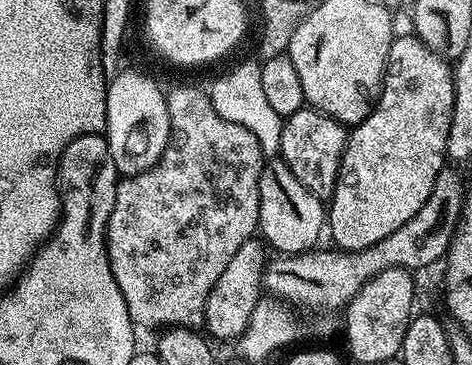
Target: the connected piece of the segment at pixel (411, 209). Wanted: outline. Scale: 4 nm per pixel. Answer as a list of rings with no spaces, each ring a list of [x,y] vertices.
[[[408,33],[408,35],[401,36],[400,39],[398,36],[391,44],[387,69],[383,76],[383,91],[379,94],[379,100],[375,102],[375,108],[371,110],[369,117],[365,117],[365,121],[350,128],[345,153],[341,157],[337,185],[333,197],[329,200],[329,235],[331,231],[331,239],[336,243],[332,244],[336,248],[344,251],[360,251],[369,245],[377,245],[377,241],[381,241],[381,237],[389,237],[389,233],[393,233],[393,229],[401,229],[401,225],[405,225],[405,221],[409,221],[409,217],[413,217],[413,213],[417,213],[417,209],[421,209],[421,205],[425,205],[429,192],[433,190],[433,181],[437,181],[437,173],[441,173],[447,159],[447,138],[449,137],[450,119],[453,117],[453,105],[454,81],[448,60],[427,47],[414,34]]]

